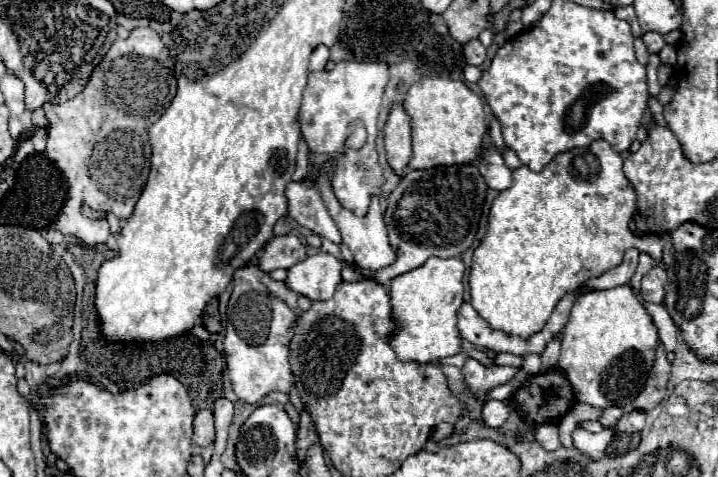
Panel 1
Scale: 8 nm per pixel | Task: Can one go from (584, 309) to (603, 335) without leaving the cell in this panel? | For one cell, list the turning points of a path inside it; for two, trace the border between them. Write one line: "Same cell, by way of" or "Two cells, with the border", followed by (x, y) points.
Same cell, by way of (583, 326), (603, 342)

